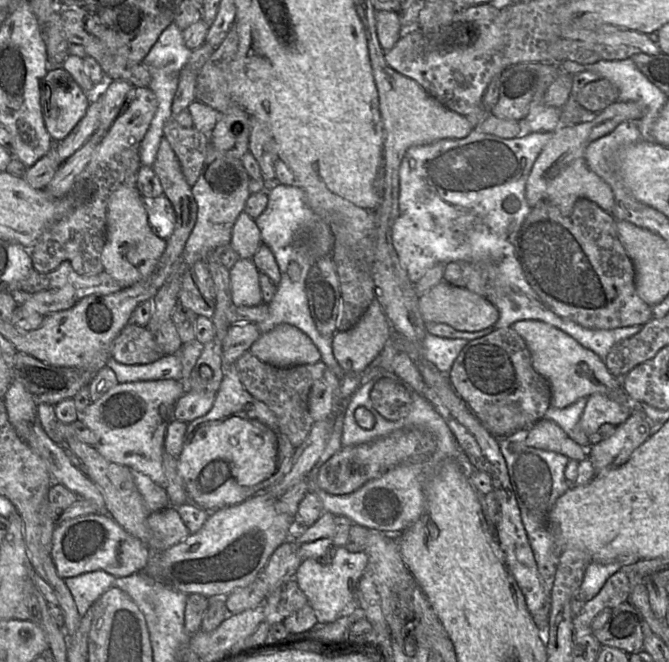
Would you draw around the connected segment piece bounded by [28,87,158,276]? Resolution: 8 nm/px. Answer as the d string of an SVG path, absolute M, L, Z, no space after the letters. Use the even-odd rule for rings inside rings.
M134 87L129 102L122 107L108 131L96 147L89 163L76 177L64 196L68 209L43 232L28 249L32 265L38 273L49 273L68 262L75 273L91 276L104 268L101 253L107 234L107 206L117 188L123 183L132 160L140 154L140 144L158 107L153 91L148 87Z

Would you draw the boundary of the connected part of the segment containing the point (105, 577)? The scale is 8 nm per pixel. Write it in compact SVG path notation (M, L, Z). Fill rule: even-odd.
M96 570L63 580L72 594L80 617L83 617L88 608L114 586L116 577L103 570Z

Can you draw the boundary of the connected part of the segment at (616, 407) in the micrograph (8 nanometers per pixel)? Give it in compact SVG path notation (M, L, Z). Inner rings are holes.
M599 393L587 397L587 403L579 425L571 433L571 439L582 447L591 447L589 437L604 424L619 425L626 421L631 410Z

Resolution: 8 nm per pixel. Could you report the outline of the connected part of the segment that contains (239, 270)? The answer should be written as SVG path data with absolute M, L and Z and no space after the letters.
M239 258L229 272L233 305L253 307L262 303L259 285L260 271L252 259Z

